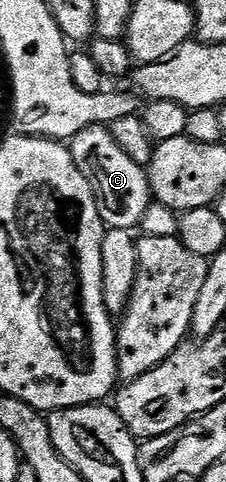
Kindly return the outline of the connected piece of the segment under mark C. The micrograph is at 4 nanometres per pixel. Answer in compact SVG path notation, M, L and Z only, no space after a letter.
M102 125L78 131L78 135L71 138L70 148L74 163L92 183L105 226L108 229L135 230L154 200L145 166L134 163L134 159L114 143L111 128Z

